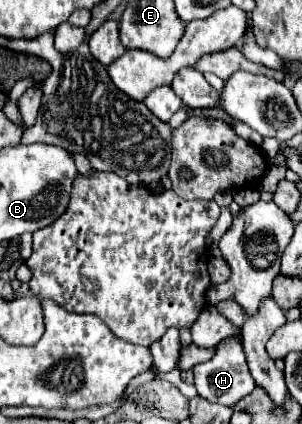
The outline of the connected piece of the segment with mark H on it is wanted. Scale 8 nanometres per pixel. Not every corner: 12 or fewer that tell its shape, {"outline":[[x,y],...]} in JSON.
{"outline":[[238,338],[194,366],[208,402],[234,406],[256,386]]}

